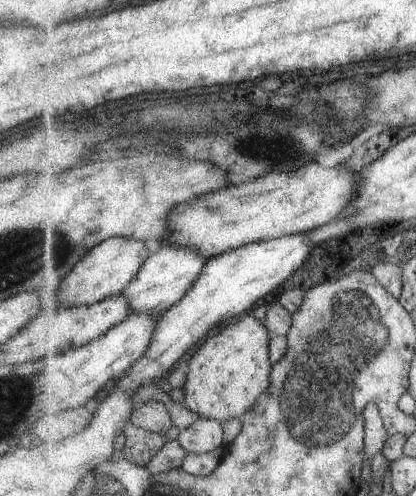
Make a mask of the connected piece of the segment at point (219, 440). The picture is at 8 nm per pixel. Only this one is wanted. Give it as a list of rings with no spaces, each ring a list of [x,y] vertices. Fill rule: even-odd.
[[[200,417],[181,430],[178,441],[186,452],[210,453],[224,443],[222,422],[214,418]]]

